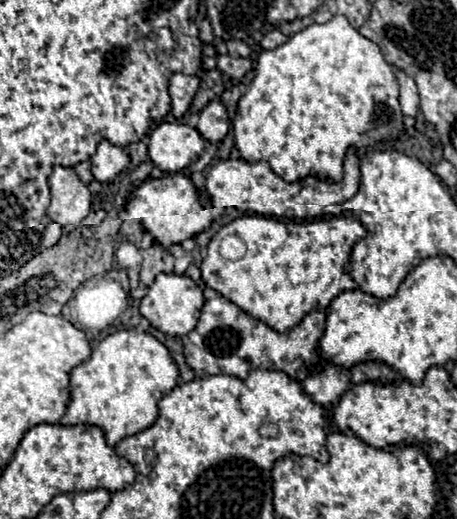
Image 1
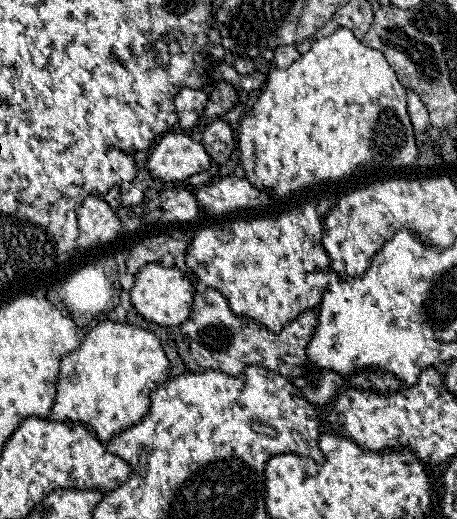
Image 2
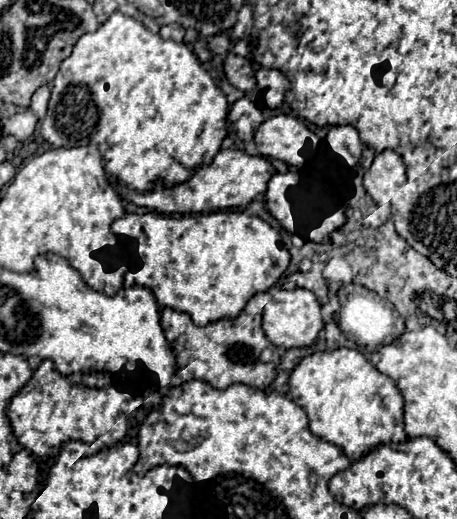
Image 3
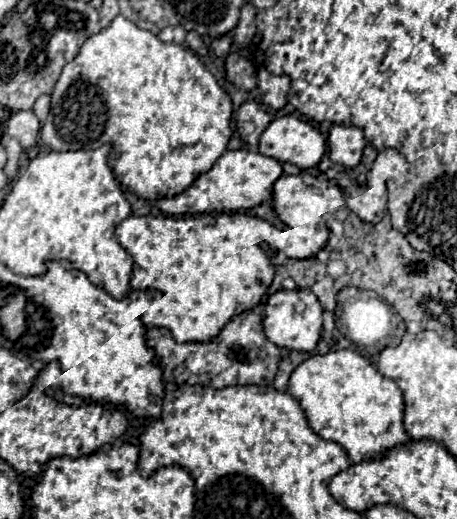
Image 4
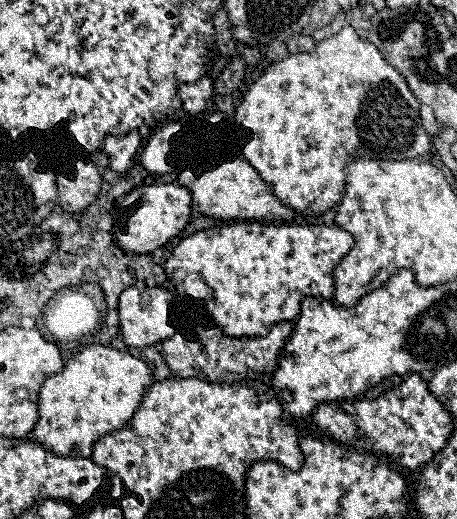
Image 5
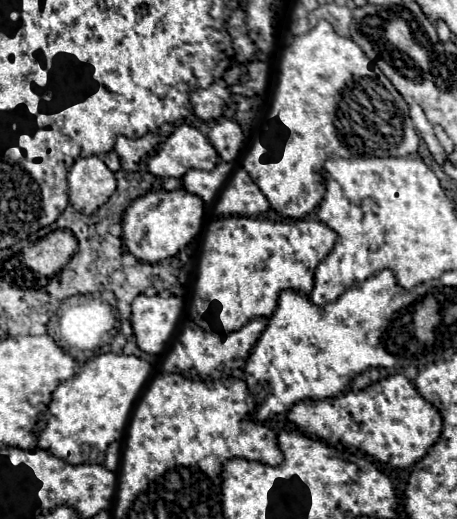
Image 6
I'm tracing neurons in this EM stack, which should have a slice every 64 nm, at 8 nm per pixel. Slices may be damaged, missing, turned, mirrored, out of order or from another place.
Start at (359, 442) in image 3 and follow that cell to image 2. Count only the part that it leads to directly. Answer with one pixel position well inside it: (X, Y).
(109, 382)

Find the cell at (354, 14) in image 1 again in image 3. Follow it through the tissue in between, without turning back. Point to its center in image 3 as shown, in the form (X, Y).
(107, 1)

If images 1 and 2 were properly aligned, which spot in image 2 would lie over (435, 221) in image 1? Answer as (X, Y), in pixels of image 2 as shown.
(408, 191)

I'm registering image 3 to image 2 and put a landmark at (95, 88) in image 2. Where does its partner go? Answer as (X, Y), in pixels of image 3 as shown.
(365, 72)

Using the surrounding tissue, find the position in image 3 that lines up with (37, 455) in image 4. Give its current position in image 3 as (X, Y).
(58, 440)

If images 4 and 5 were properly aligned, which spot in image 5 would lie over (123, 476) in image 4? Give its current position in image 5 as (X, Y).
(321, 469)

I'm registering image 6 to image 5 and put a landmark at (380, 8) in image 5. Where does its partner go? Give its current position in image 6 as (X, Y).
(363, 2)

